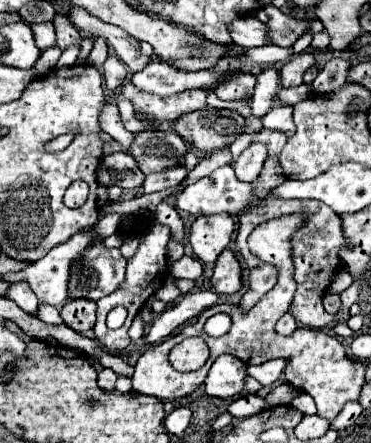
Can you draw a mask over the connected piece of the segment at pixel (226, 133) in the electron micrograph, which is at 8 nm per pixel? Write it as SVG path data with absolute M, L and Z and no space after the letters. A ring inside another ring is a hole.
M200 109L182 115L172 129L192 147L212 153L230 147L246 129L246 117L230 109Z

